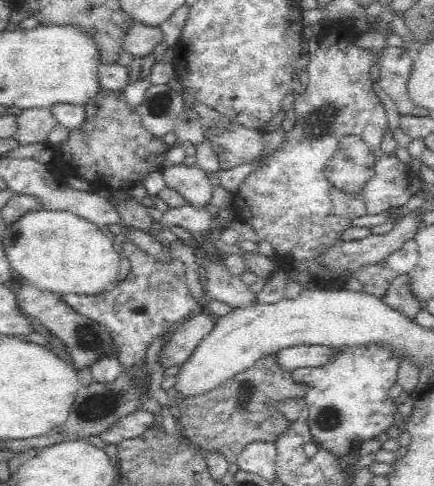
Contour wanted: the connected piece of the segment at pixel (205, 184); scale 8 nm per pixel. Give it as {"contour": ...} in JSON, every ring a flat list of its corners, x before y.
{"contour":[[184,164,162,168,166,187,182,195,189,205,205,207,211,203,213,185,202,169]]}

